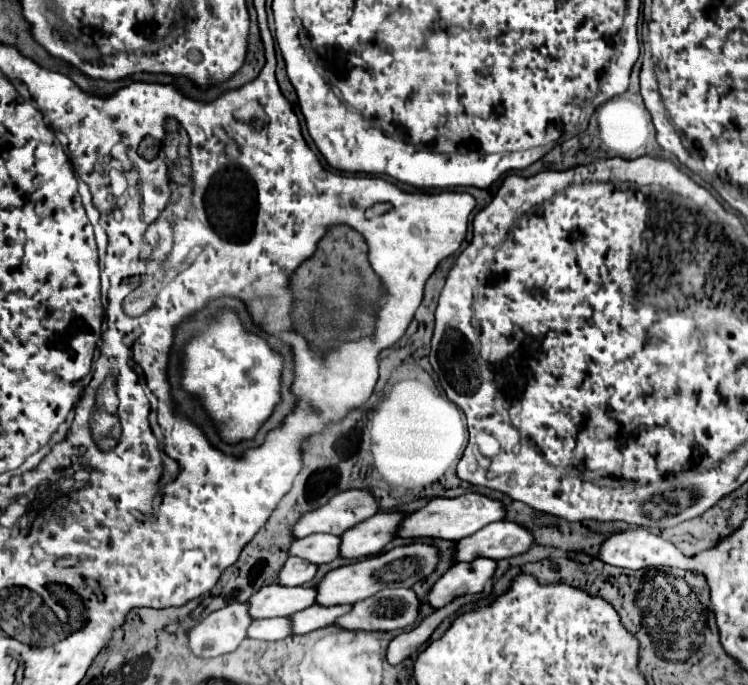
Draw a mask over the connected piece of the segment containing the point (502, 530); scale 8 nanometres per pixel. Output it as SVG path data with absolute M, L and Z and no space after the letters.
M496 521L474 535L468 535L454 545L454 563L474 561L478 557L488 557L494 561L520 555L532 547L532 535L526 527L510 521Z

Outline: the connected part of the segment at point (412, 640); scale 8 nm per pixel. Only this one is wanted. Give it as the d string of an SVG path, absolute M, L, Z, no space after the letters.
M480 593L480 595L466 595L466 597L460 597L456 601L452 601L450 605L442 607L442 609L436 609L432 615L424 617L414 629L410 631L404 631L400 633L398 637L394 637L386 649L386 661L390 665L398 665L400 661L404 661L408 655L412 655L420 645L424 645L428 641L428 637L432 635L432 631L442 623L442 619L446 619L448 615L452 615L458 607L466 605L466 603L472 603L480 597L486 597L486 593Z

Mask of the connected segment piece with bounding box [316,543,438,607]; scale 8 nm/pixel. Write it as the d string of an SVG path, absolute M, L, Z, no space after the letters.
M412 543L404 547L394 547L386 553L376 557L368 557L364 561L344 565L338 569L328 571L316 583L316 603L330 607L330 605L354 605L356 601L368 599L386 587L412 587L422 577L428 577L438 563L438 549L426 543Z

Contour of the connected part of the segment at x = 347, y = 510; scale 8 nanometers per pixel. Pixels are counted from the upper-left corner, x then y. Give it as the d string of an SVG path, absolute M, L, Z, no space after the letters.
M342 491L326 505L304 513L292 527L292 537L300 539L312 533L342 535L346 529L378 513L376 499L368 491Z

